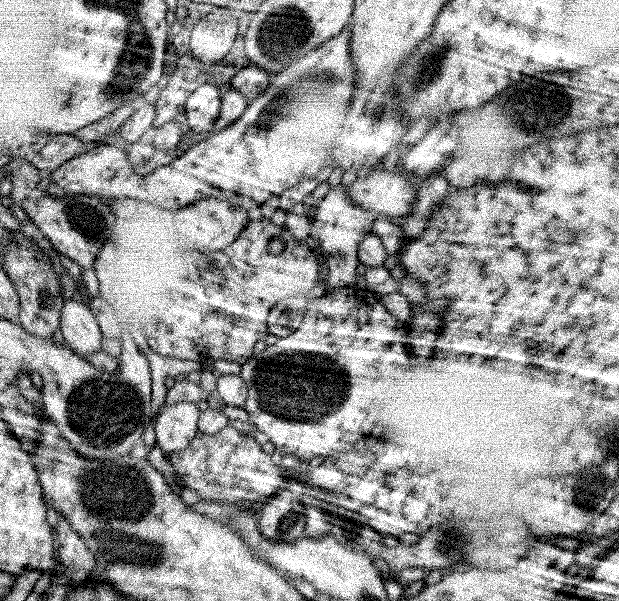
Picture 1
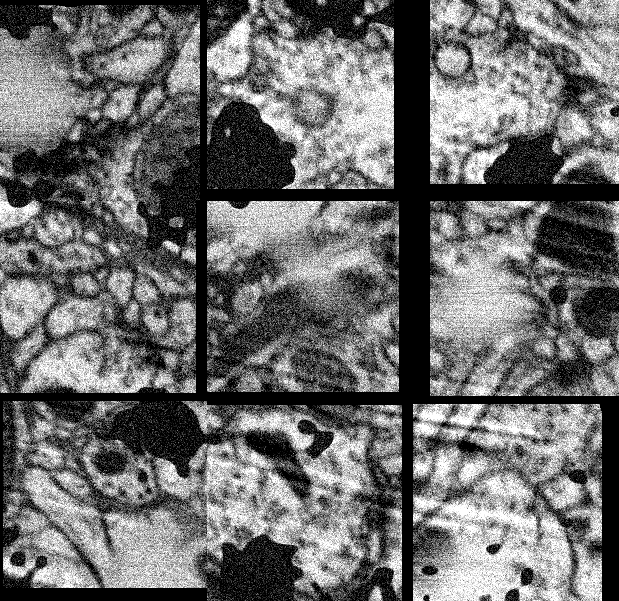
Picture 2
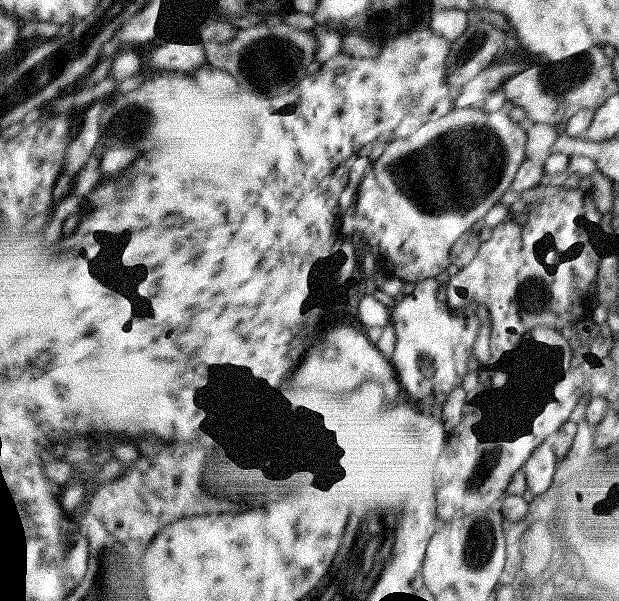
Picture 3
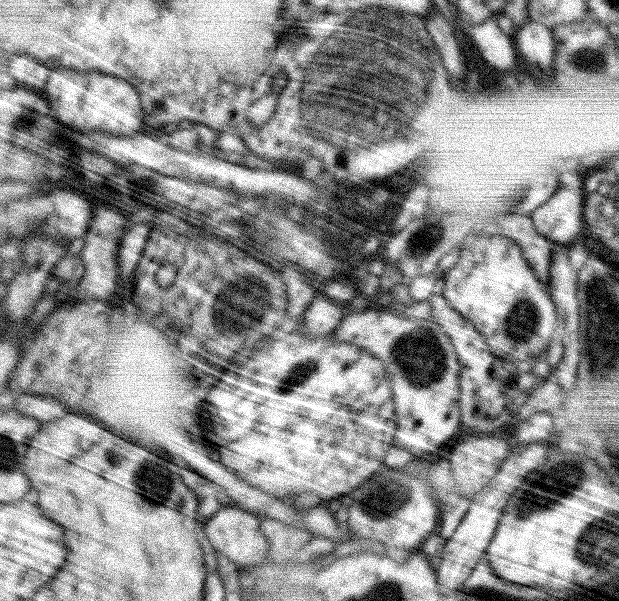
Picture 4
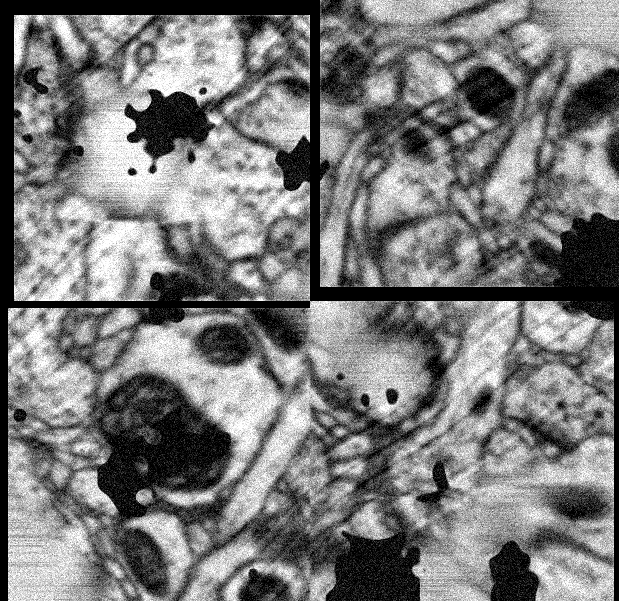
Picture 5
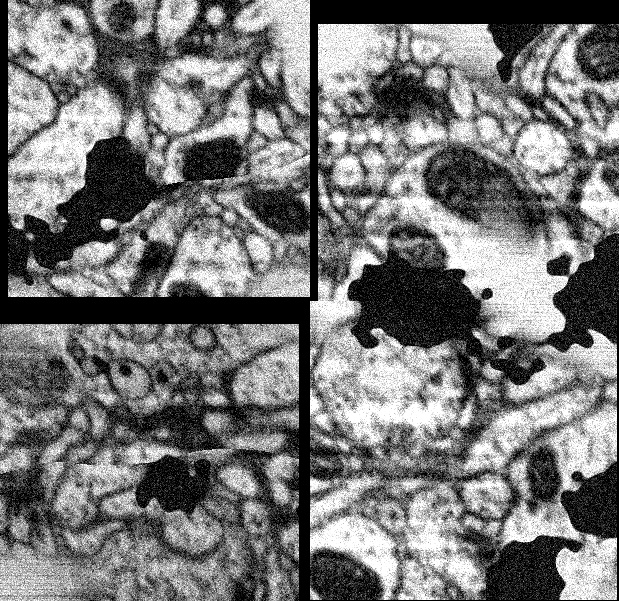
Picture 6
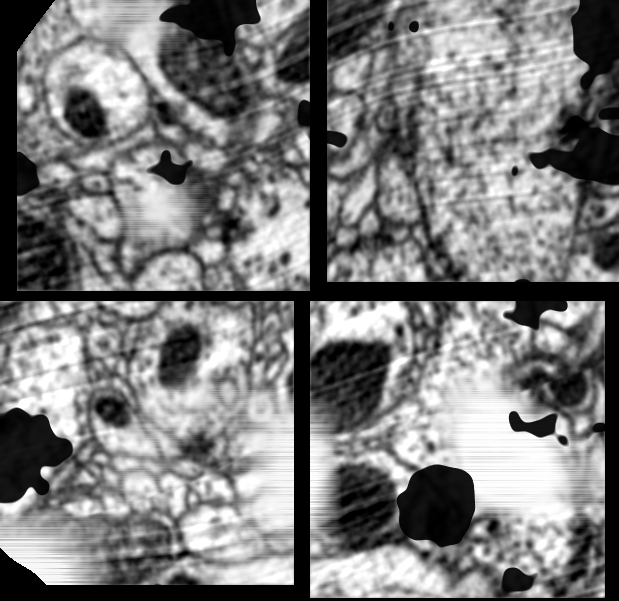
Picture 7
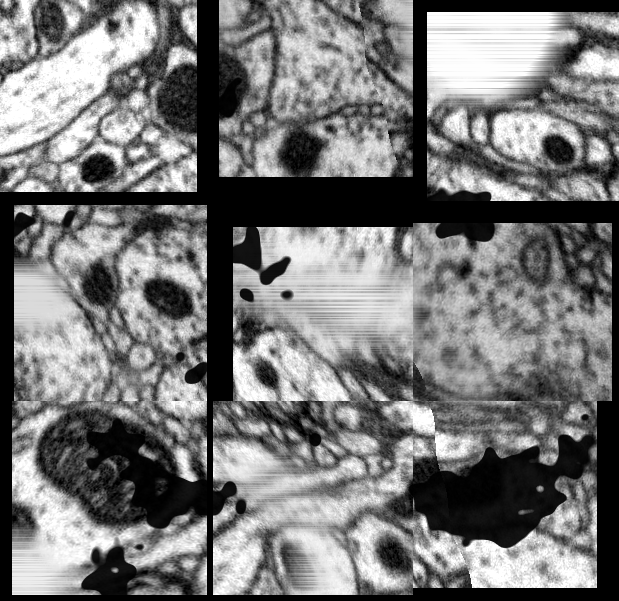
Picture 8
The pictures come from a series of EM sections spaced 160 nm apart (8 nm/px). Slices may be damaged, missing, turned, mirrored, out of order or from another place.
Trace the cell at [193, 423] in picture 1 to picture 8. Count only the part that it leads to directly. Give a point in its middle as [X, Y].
[119, 126]

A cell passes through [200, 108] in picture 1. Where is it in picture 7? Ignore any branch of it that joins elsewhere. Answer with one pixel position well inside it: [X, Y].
[94, 211]

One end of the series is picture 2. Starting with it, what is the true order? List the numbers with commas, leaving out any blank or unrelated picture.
2, 4, 6, 5, 8, 7, 3, 1

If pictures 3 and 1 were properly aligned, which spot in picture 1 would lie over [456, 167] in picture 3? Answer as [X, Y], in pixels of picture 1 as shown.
[311, 394]

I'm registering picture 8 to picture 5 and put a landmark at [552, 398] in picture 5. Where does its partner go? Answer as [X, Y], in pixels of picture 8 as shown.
[406, 586]

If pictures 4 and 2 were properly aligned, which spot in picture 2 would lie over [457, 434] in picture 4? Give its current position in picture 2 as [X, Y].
[143, 498]

